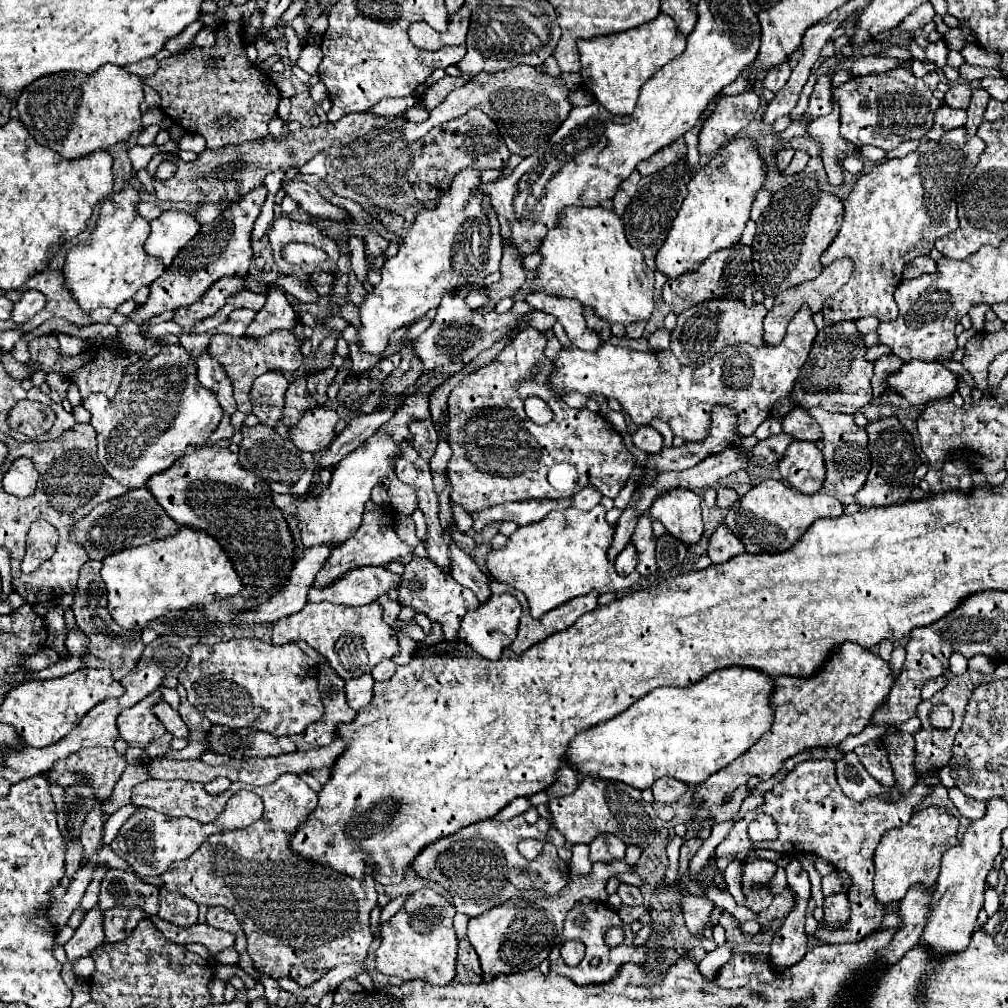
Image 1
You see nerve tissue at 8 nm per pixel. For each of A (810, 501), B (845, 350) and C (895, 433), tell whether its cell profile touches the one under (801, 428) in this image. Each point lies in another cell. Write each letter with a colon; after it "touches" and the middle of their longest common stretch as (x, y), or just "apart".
A: apart
B: touches (801, 407)
C: apart

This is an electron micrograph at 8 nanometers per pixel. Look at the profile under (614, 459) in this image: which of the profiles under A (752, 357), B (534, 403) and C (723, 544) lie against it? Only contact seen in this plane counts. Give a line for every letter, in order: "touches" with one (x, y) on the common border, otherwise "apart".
A: touches (550, 380)
B: touches (545, 402)
C: apart

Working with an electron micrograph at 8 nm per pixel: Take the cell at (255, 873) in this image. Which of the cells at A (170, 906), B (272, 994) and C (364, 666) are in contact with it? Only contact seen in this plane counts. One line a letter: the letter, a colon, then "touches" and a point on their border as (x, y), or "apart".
A: touches (181, 894)
B: touches (266, 973)
C: apart

